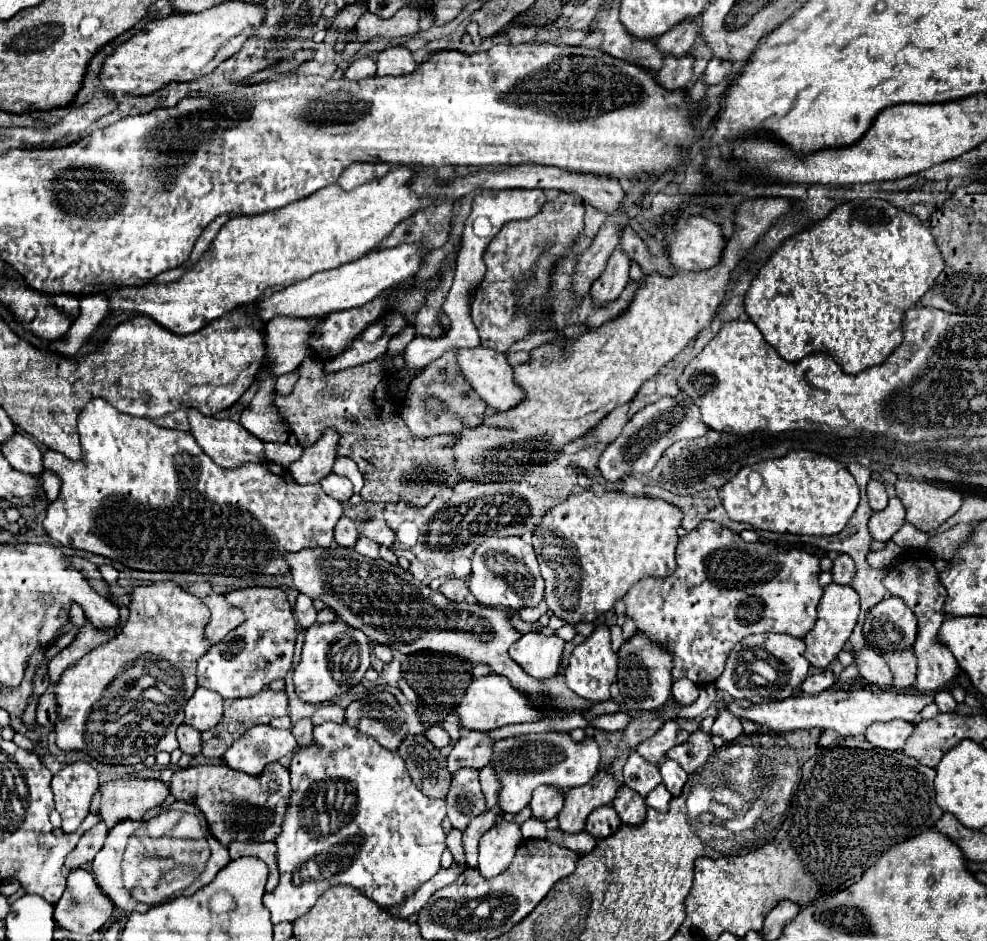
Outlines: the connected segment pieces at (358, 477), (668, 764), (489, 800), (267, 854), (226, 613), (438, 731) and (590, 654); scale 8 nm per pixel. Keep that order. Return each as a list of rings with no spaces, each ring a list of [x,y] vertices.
[[[338,456],[336,462],[334,462],[332,472],[340,474],[340,476],[346,476],[346,478],[354,484],[354,494],[358,494],[358,492],[362,490],[364,478],[362,478],[362,472],[358,470],[358,466],[356,466],[356,462],[354,462],[352,458],[348,458],[348,456]]]
[[[664,760],[664,762],[660,764],[660,774],[662,774],[664,786],[668,788],[668,792],[670,792],[672,796],[678,796],[680,790],[682,790],[682,786],[684,786],[686,780],[688,780],[688,774],[686,774],[686,772],[682,770],[682,766],[680,766],[678,762],[674,762],[674,760]]]
[[[486,766],[480,770],[480,784],[482,784],[482,792],[486,796],[486,812],[488,812],[496,806],[496,796],[498,796],[498,788],[500,788],[492,766]]]
[[[230,842],[228,850],[230,850],[230,858],[240,858],[240,856],[260,858],[270,868],[266,892],[270,892],[278,886],[280,870],[278,870],[278,862],[276,862],[276,842]]]
[[[210,594],[204,598],[204,604],[210,608],[210,622],[204,630],[204,638],[210,644],[218,644],[230,630],[234,630],[238,624],[244,622],[244,614],[230,606],[222,594]]]
[[[430,726],[428,730],[426,730],[426,738],[436,746],[436,748],[444,748],[444,746],[448,746],[450,744],[450,736],[448,736],[448,732],[442,728],[442,726]]]
[[[600,624],[582,644],[578,644],[572,650],[564,676],[568,688],[574,690],[578,696],[594,702],[604,702],[610,698],[610,684],[616,678],[616,668],[618,668],[618,658],[610,646],[610,630],[606,624]]]

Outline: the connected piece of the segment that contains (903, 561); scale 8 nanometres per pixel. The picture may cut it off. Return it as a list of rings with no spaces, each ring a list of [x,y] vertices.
[[[906,554],[900,558],[900,562],[884,576],[884,586],[892,596],[900,596],[908,608],[916,614],[918,620],[918,636],[912,646],[916,658],[918,658],[918,674],[916,674],[916,690],[920,692],[938,692],[946,688],[954,676],[958,674],[956,658],[948,648],[944,648],[944,642],[938,640],[938,630],[944,622],[944,600],[946,600],[946,588],[938,578],[938,570],[934,568],[934,562],[928,558],[928,554]]]

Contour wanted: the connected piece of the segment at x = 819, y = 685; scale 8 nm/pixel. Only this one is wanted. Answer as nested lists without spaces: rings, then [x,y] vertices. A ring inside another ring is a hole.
[[[822,670],[822,672],[816,672],[816,674],[808,676],[802,682],[800,688],[802,688],[804,694],[820,694],[820,692],[828,690],[832,684],[834,684],[834,672],[832,670]]]

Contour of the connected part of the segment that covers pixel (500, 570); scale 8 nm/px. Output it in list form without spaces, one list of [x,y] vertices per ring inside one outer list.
[[[518,536],[486,538],[472,556],[470,592],[484,606],[508,606],[512,610],[536,606],[544,596],[544,578],[540,576],[534,548]]]

